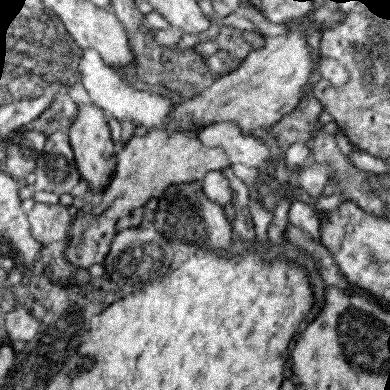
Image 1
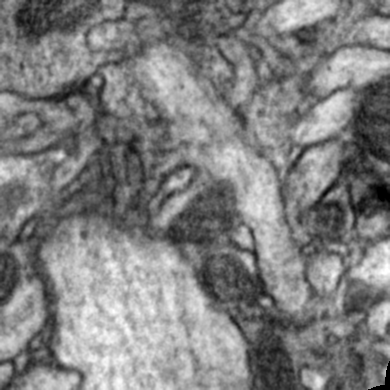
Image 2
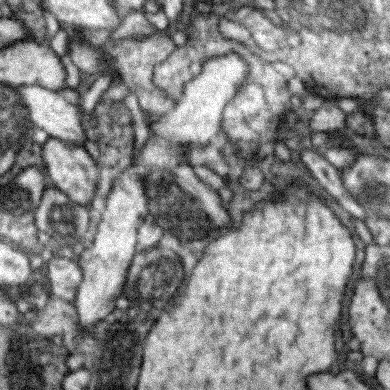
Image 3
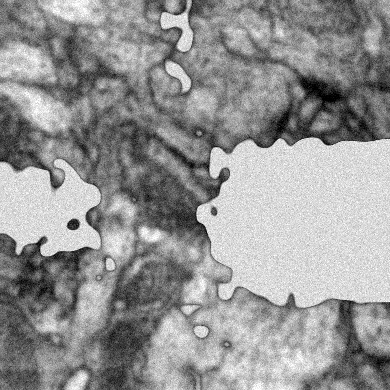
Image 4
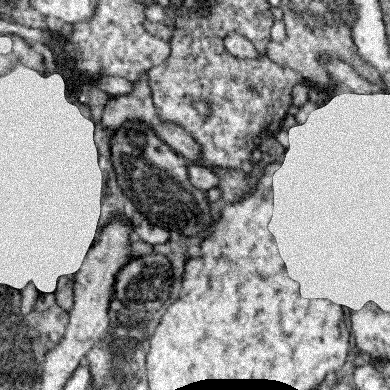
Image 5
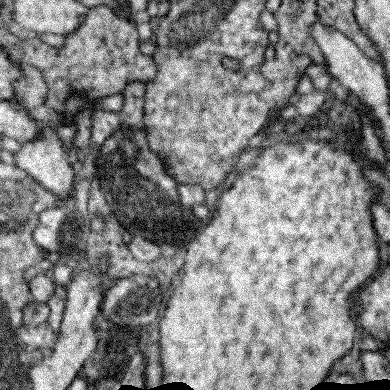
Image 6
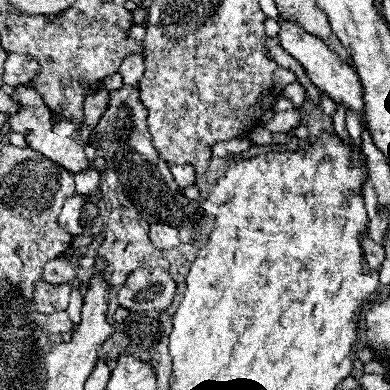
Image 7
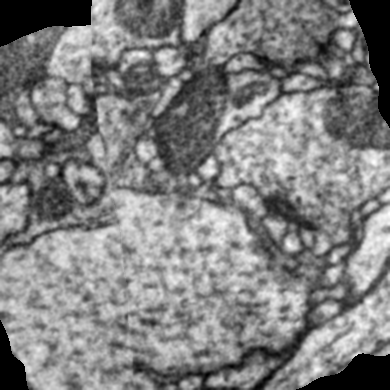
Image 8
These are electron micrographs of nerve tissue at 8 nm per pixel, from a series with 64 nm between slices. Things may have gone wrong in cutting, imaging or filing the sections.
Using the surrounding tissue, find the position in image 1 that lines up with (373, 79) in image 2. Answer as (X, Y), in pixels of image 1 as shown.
(64, 27)

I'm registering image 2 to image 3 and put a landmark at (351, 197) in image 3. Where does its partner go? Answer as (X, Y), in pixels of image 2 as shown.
(38, 197)

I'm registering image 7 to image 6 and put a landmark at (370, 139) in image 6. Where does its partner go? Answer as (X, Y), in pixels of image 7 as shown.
(351, 152)

